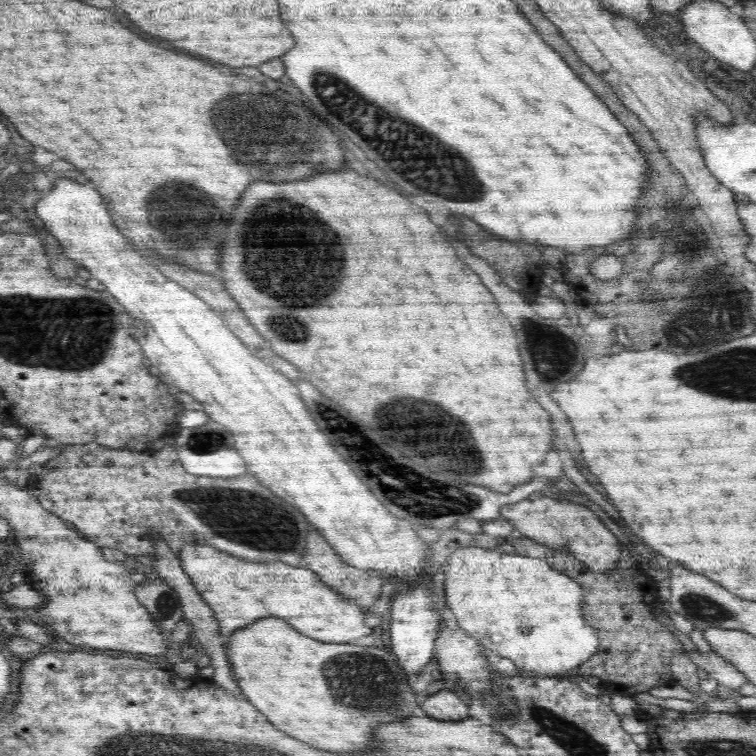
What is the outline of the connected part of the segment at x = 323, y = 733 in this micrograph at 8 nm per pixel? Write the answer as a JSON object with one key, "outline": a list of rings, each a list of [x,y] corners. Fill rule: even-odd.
{"outline":[[[269,617],[236,632],[228,642],[228,654],[236,683],[248,702],[252,702],[278,730],[316,749],[364,754],[372,748],[374,726],[402,722],[410,716],[426,716],[416,704],[416,692],[408,684],[407,674],[399,667],[396,655],[386,648],[316,642],[296,632],[286,620]]]}

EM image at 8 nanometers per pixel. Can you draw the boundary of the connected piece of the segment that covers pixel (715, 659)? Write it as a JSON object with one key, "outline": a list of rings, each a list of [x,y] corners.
{"outline":[[[695,650],[694,652],[695,653],[686,652],[686,655],[688,655],[699,668],[704,669],[710,679],[734,689],[742,688],[744,684],[749,684],[745,674],[737,670],[731,662],[722,658],[722,655],[719,655],[716,651],[700,653],[698,650]]]}

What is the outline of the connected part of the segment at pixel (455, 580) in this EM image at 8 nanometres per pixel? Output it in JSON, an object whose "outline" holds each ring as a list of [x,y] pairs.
{"outline":[[[464,547],[452,552],[445,564],[447,608],[454,614],[458,626],[487,650],[510,658],[522,672],[535,677],[560,677],[567,671],[574,673],[598,652],[599,636],[582,615],[582,601],[585,600],[582,587],[542,559],[516,552],[508,554],[499,549]]]}

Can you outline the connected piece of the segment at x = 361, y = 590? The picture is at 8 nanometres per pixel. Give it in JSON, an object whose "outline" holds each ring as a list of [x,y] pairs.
{"outline":[[[314,528],[310,530],[308,544],[306,544],[306,550],[304,556],[302,556],[301,565],[316,573],[330,589],[334,589],[336,593],[340,593],[344,599],[354,601],[364,612],[368,612],[369,609],[372,608],[376,598],[378,598],[378,594],[382,592],[384,580],[382,580],[382,576],[380,576],[378,572],[368,569],[359,569],[346,564],[338,557],[338,553],[334,551],[334,547],[332,547],[328,541],[324,540]]]}

